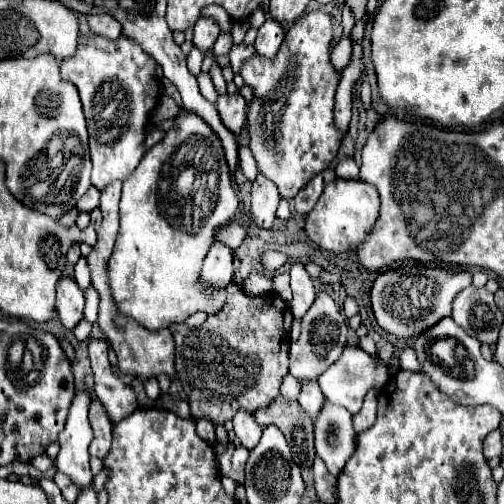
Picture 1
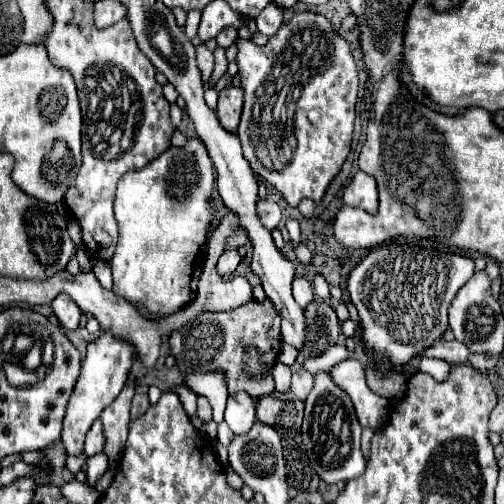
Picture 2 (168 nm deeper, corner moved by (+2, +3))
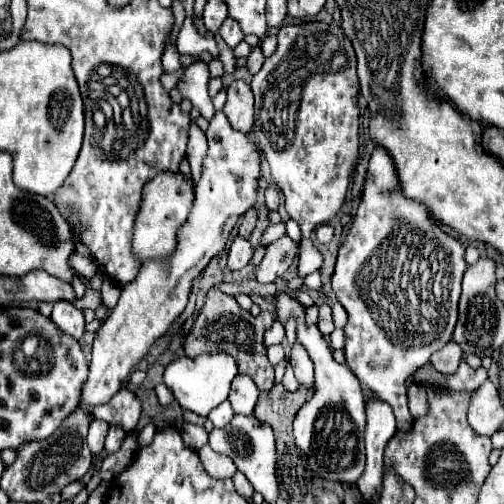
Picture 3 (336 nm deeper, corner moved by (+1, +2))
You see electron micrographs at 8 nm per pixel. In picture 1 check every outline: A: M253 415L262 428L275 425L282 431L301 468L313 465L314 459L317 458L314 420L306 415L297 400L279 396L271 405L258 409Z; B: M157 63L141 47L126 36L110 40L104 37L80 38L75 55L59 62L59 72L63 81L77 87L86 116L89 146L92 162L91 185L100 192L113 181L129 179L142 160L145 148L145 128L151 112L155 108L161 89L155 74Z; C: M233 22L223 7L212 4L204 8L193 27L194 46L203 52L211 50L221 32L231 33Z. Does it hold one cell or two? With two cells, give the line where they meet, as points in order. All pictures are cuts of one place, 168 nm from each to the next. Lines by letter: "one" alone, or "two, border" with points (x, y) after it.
A: one
B: one
C: two, border (201, 16), (210, 16), (217, 23), (221, 31)

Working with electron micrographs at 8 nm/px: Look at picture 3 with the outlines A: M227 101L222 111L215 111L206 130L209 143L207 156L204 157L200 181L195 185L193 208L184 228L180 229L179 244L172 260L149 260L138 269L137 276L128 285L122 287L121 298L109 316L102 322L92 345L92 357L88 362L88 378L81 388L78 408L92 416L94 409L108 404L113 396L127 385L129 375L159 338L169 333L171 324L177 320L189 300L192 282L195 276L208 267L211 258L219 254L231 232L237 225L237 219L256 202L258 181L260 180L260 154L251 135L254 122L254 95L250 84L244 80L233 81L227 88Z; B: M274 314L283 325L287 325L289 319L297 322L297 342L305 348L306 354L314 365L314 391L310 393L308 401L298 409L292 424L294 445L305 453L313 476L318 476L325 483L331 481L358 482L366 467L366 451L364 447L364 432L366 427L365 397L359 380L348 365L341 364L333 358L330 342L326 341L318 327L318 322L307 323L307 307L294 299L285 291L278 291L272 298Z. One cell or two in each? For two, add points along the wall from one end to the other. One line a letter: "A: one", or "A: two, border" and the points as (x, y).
A: two, border (222, 110), (228, 123), (233, 128), (250, 134)
B: one

